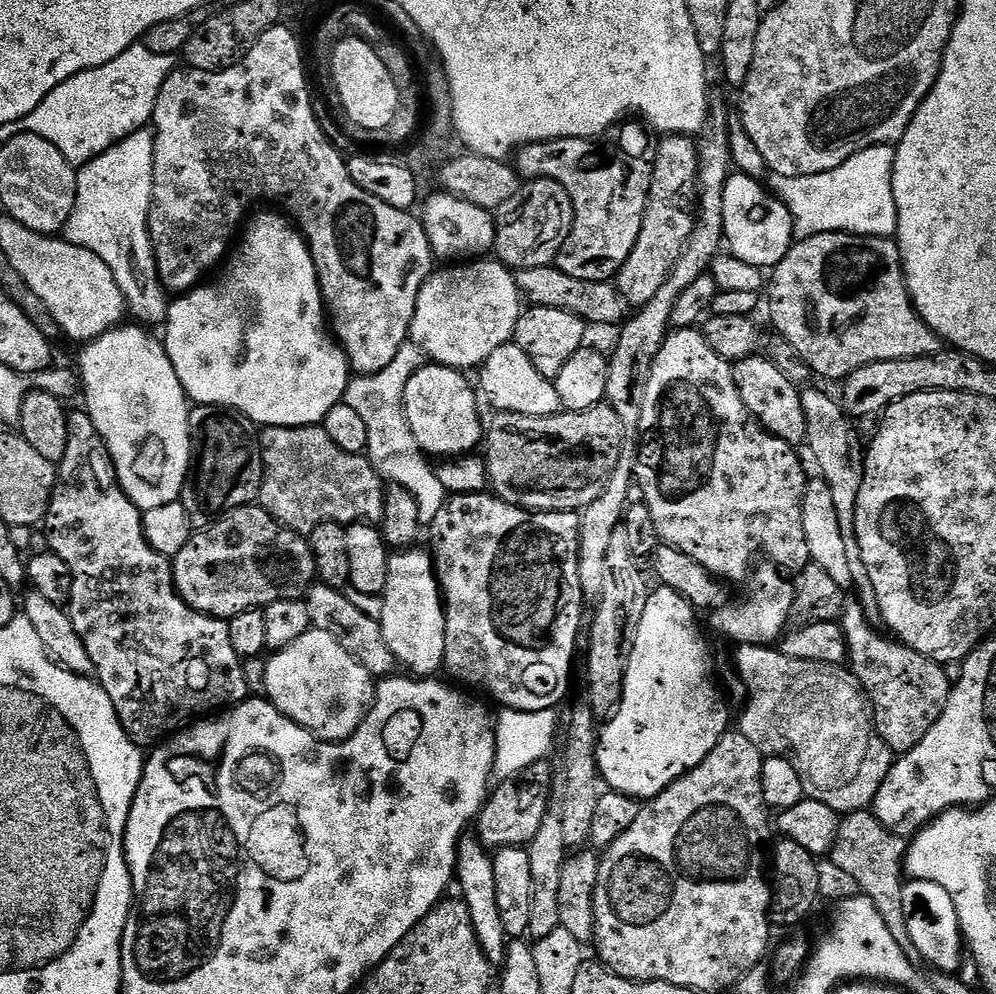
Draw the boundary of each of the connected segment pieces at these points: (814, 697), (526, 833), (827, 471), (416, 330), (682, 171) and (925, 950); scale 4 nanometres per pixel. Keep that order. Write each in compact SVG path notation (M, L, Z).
M758 644L737 647L736 668L748 691L748 701L740 716L738 731L760 751L760 755L780 756L798 770L804 795L822 802L838 814L871 809L882 782L890 774L894 753L880 740L872 722L870 705L851 671L834 664L819 664L783 656L778 650Z
M541 762L530 766L520 776L514 777L513 780L499 781L491 789L488 799L484 802L484 807L481 808L479 816L474 821L475 835L485 849L507 850L519 848L528 845L534 838L534 834L538 832L542 822L550 815L550 785L553 781L554 772L551 767L548 769L546 765L547 763Z
M812 387L801 391L802 410L806 417L807 448L820 470L819 475L827 485L831 493L835 514L838 518L840 536L846 549L846 562L849 563L852 588L857 600L863 605L864 613L868 620L876 622L880 620L880 611L877 608L877 595L874 594L874 584L870 579L866 564L862 562L862 550L859 549L856 528L857 494L860 489L861 475L848 466L850 462L850 432L848 430L848 418L843 407L824 392Z
M492 258L440 269L433 271L418 294L412 325L408 330L411 343L431 363L444 368L479 369L486 358L498 350L498 346L515 337L522 311L522 297L516 288L515 275Z
M668 134L661 140L664 141L658 144L654 152L652 185L648 191L648 205L642 218L642 230L638 234L638 242L634 242L634 250L630 254L630 258L626 258L626 262L614 277L617 293L625 305L643 306L646 302L650 302L650 298L654 298L654 294L658 290L662 290L666 278L672 273L672 264L682 254L698 219L696 140L683 134Z
M908 880L903 883L901 896L897 898L898 912L904 928L904 932L915 950L928 962L928 966L947 974L959 973L964 955L963 937L960 935L960 923L957 920L953 903L950 902L950 894L943 890L937 883L926 882L925 880Z

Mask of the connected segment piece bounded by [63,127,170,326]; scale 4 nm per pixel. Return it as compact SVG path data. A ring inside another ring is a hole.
M142 127L133 136L118 142L101 156L96 156L89 164L83 165L76 173L76 205L70 214L68 224L63 230L69 244L90 250L98 254L112 271L112 278L124 295L129 313L137 316L139 323L163 325L168 318L169 297L156 273L156 251L152 248L152 239L148 233L148 215L152 209L152 179L154 178L154 142L153 133Z

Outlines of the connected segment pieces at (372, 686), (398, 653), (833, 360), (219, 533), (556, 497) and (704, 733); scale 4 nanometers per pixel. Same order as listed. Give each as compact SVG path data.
M310 627L288 648L273 651L264 668L266 698L286 718L313 732L317 740L349 740L376 699L377 681L330 634Z
M400 550L388 557L388 573L382 593L382 614L379 618L380 636L397 665L405 664L412 671L409 673L413 677L432 678L437 675L436 671L441 671L444 668L444 651L446 650L445 607L431 555L427 551L416 551Z
M819 232L813 236L797 239L791 250L771 269L770 279L766 284L768 292L768 312L772 315L772 324L778 335L786 342L790 342L793 353L800 357L800 361L808 367L809 373L825 376L828 380L843 381L845 376L850 375L867 364L878 362L890 362L891 360L902 360L904 358L922 358L932 356L941 351L942 341L932 327L928 325L921 316L916 313L912 305L912 296L908 293L908 284L904 281L904 264L900 260L900 246L895 239L882 236L851 236L849 232Z
M259 506L235 508L219 517L211 526L197 531L186 542L186 546L182 546L170 567L177 596L193 612L225 622L243 612L263 610L268 604L279 600L300 600L317 579L309 541L303 535L291 532L289 528L279 524L269 512Z
M597 406L585 412L564 410L554 416L523 416L501 412L493 417L492 425L486 428L482 459L488 467L491 495L504 500L512 508L524 508L527 512L579 513L590 506L598 494L602 494L612 473L617 471L616 459L620 452L616 449L616 427L621 427L622 421L610 406Z
M662 587L656 591L647 593L644 609L642 610L642 618L638 622L638 630L636 637L632 643L632 653L628 659L626 666L626 674L624 675L624 693L620 699L620 704L616 711L612 713L608 724L599 729L598 739L596 742L596 758L594 767L598 773L599 779L611 791L620 793L623 796L631 797L637 802L647 802L652 797L662 794L664 788L669 788L679 776L685 776L690 770L694 770L694 766L698 766L708 757L714 750L714 746L718 746L718 742L729 731L728 725L728 708L720 701L720 696L716 693L716 684L712 681L712 676L708 673L708 660L704 657L704 640L700 637L700 632L695 628L697 613L691 604L684 600L678 593L669 588Z

